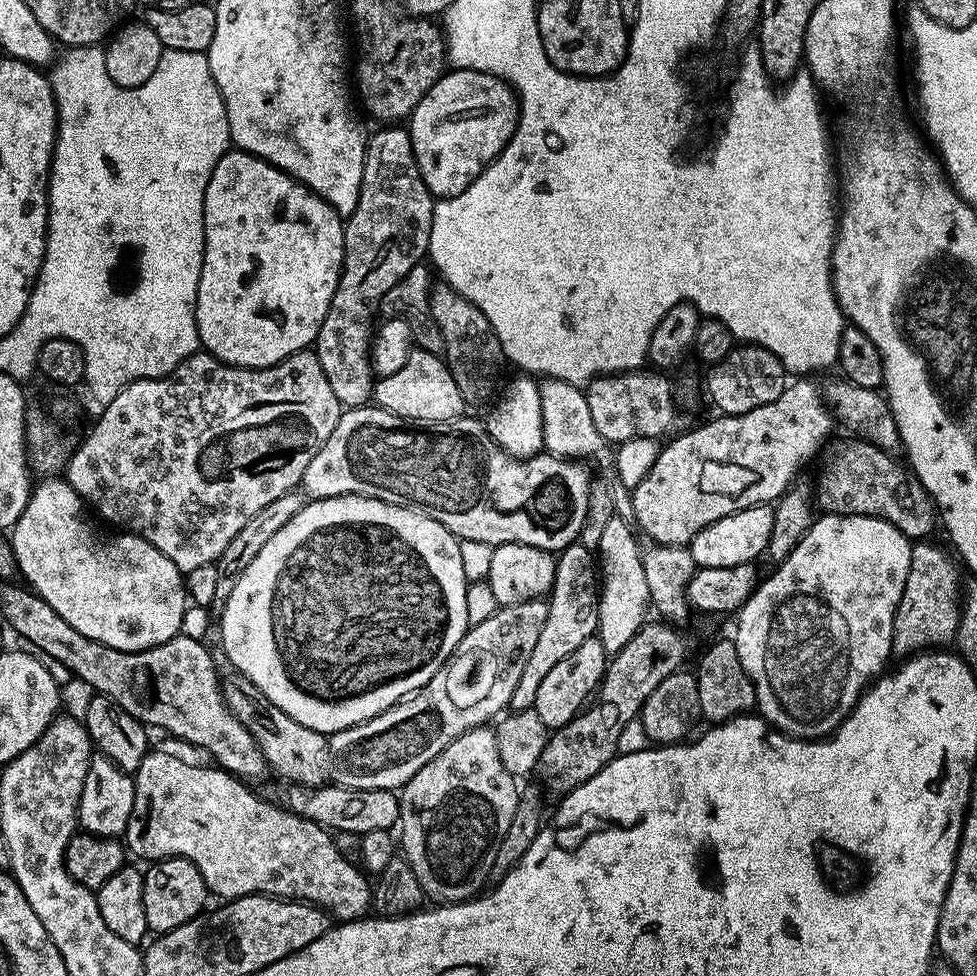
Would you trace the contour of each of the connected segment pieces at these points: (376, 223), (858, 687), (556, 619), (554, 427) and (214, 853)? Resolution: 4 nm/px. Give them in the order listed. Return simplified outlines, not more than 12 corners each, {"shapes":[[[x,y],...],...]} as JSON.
{"shapes":[[[412,135],[368,136],[314,351],[345,409],[374,396],[384,295],[428,256]],[[821,515],[734,643],[756,708],[831,736],[893,655],[913,541]],[[593,549],[555,559],[546,623],[511,694],[531,711],[550,670],[591,639],[599,622]],[[539,381],[543,451],[611,465],[583,387]],[[149,751],[123,839],[221,901],[361,919],[333,833],[219,766]]]}

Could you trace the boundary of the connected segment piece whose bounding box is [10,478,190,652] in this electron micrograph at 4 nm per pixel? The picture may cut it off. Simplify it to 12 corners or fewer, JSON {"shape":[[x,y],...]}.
{"shape":[[67,479],[10,530],[19,575],[78,634],[141,652],[181,635],[185,577],[99,532]]}

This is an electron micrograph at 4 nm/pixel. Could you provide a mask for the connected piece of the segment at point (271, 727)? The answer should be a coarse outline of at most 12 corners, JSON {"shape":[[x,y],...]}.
{"shape":[[245,676],[222,684],[269,769],[294,786],[330,774],[327,735],[294,722]]}

